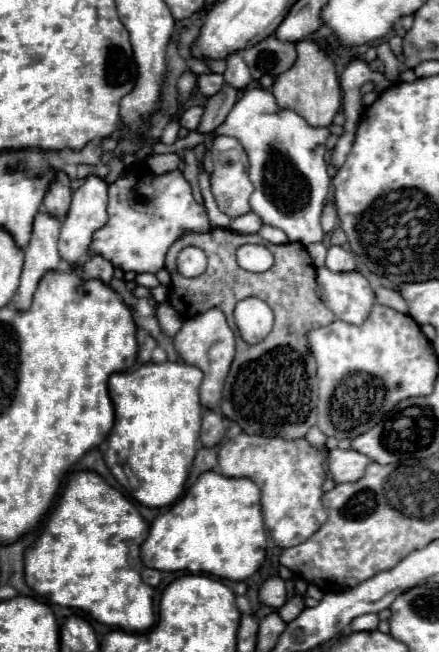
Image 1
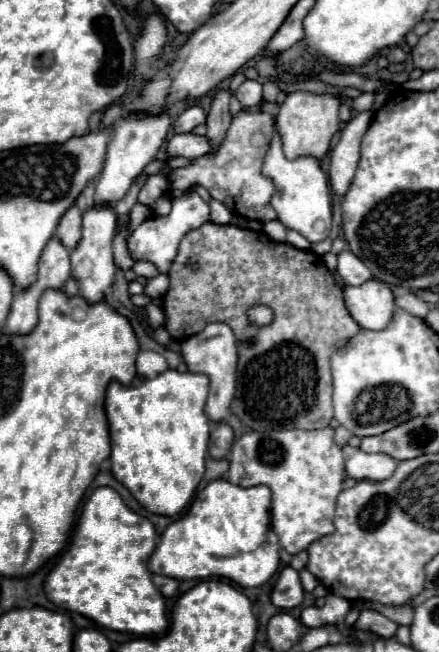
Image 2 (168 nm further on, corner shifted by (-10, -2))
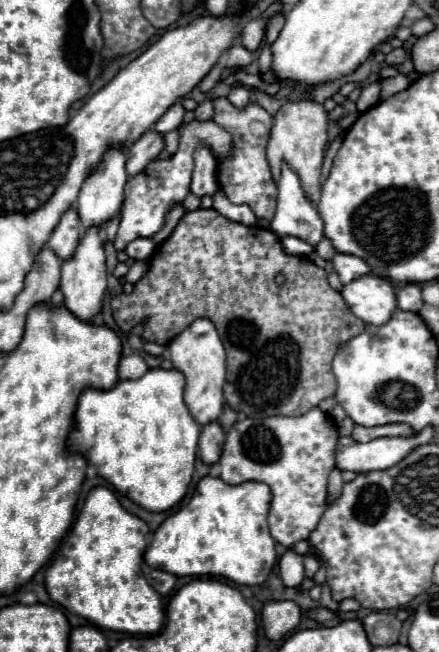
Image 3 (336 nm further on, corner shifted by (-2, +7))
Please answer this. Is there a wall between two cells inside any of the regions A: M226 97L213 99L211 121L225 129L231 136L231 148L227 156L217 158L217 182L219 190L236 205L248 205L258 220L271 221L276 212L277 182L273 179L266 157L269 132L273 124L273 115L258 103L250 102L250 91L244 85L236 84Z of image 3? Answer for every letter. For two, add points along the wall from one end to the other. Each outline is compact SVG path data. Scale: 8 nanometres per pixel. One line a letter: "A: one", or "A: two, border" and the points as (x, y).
A: two, border (226, 98), (237, 108), (241, 108), (249, 102)

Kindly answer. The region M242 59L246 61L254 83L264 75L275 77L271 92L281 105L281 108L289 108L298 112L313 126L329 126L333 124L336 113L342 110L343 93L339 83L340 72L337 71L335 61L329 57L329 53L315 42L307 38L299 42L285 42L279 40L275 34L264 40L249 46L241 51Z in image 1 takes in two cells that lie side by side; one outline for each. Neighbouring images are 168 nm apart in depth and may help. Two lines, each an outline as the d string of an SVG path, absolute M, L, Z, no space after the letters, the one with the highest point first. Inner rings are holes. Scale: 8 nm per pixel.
M275 34L241 51L254 83L264 75L278 77L295 62L295 43L279 40Z
M307 38L295 43L295 62L290 69L275 77L271 92L281 105L298 112L313 126L329 126L333 124L336 113L342 110L343 93L339 83L340 72L329 53L315 42Z

